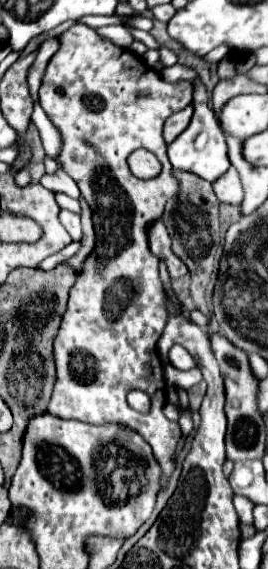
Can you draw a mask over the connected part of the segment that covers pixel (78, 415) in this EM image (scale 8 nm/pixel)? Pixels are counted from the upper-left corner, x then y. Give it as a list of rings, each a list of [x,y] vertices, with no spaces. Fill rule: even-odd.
[[[73,25],[69,27],[61,37],[61,47],[57,51],[57,55],[53,55],[53,59],[49,61],[47,65],[47,71],[43,75],[43,83],[41,83],[41,89],[39,89],[39,103],[41,107],[45,109],[47,117],[51,119],[51,123],[59,129],[61,133],[61,153],[57,157],[57,163],[59,167],[77,183],[77,187],[81,189],[81,197],[89,203],[91,211],[93,211],[93,227],[95,227],[95,249],[89,253],[89,257],[85,259],[81,271],[77,273],[77,281],[75,285],[71,287],[69,291],[69,303],[67,303],[67,311],[63,315],[63,321],[61,321],[61,327],[59,327],[59,333],[55,337],[55,345],[53,345],[53,355],[55,355],[55,365],[57,365],[57,381],[55,381],[55,387],[53,387],[53,397],[51,397],[51,403],[49,403],[49,413],[61,417],[61,419],[79,419],[79,421],[85,421],[85,423],[95,423],[95,425],[103,425],[103,423],[123,423],[135,431],[139,431],[147,443],[151,443],[153,451],[155,451],[155,457],[159,459],[159,465],[163,467],[163,487],[167,485],[167,479],[171,475],[171,471],[175,469],[175,461],[173,461],[173,453],[175,453],[175,447],[177,447],[177,441],[181,437],[181,429],[179,429],[179,423],[175,421],[169,421],[165,415],[163,415],[163,405],[165,405],[165,377],[163,377],[163,365],[161,365],[161,359],[159,359],[159,353],[155,353],[155,345],[157,345],[157,339],[161,337],[161,331],[167,323],[167,311],[165,311],[165,293],[163,293],[163,283],[161,283],[161,277],[159,277],[159,259],[153,257],[153,253],[149,251],[149,227],[153,221],[157,221],[161,215],[163,215],[163,207],[167,203],[167,199],[171,195],[175,195],[177,191],[177,183],[171,175],[171,163],[167,159],[167,145],[163,141],[163,123],[165,119],[175,113],[175,111],[181,111],[183,107],[187,107],[193,99],[193,87],[191,83],[187,81],[179,81],[179,83],[167,83],[161,79],[161,75],[157,71],[153,71],[139,55],[135,55],[131,49],[121,49],[117,45],[113,45],[111,41],[99,37],[91,27],[87,25]],[[139,147],[145,147],[149,149],[151,153],[155,153],[163,165],[161,173],[155,177],[155,179],[137,179],[129,167],[127,167],[127,157],[139,149]],[[133,389],[141,389],[145,391],[151,401],[153,401],[153,407],[151,407],[151,415],[141,415],[141,413],[135,413],[133,409],[127,407],[127,393],[133,391]]]

